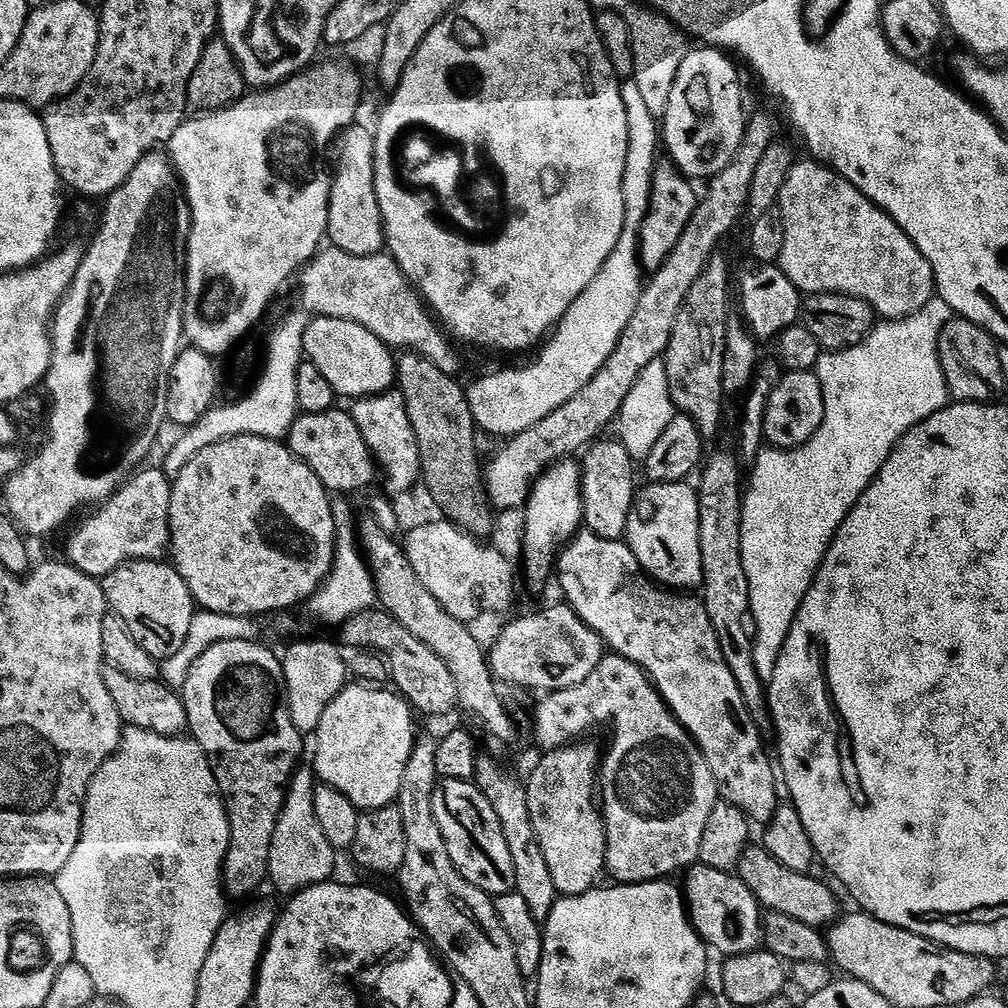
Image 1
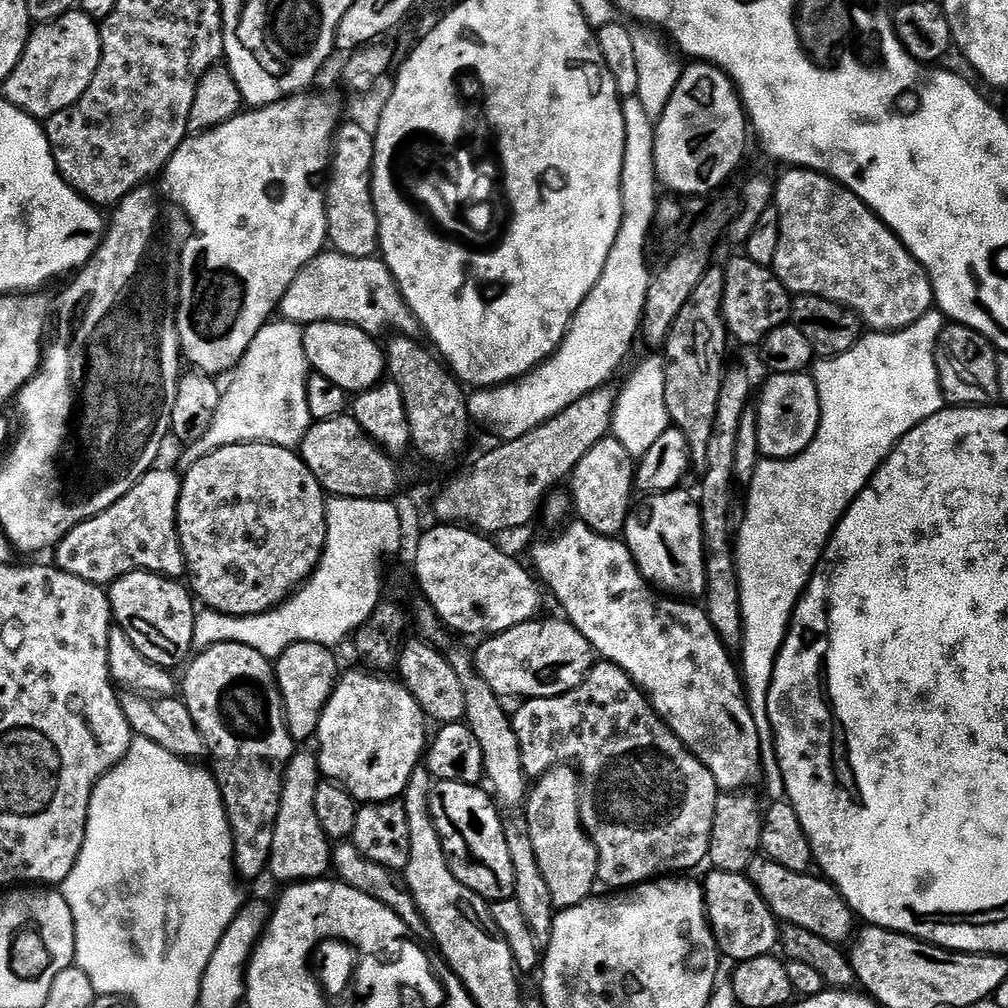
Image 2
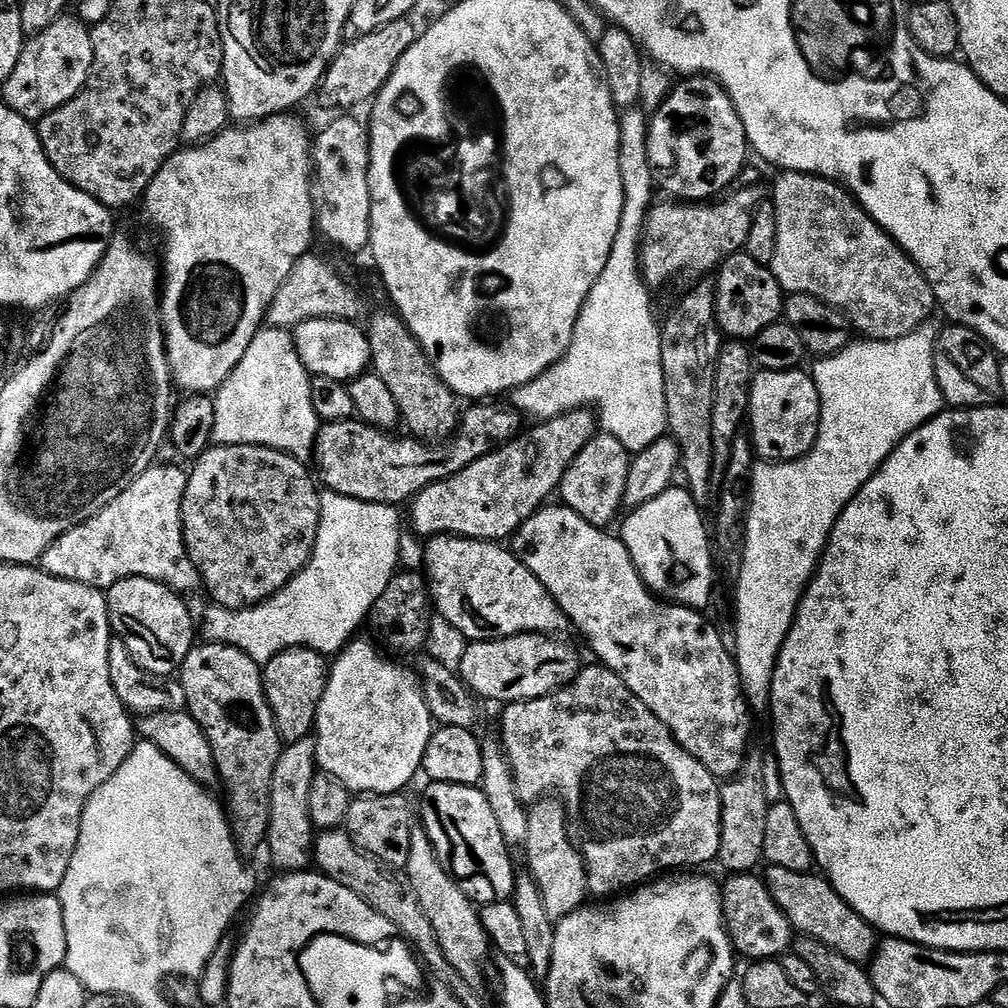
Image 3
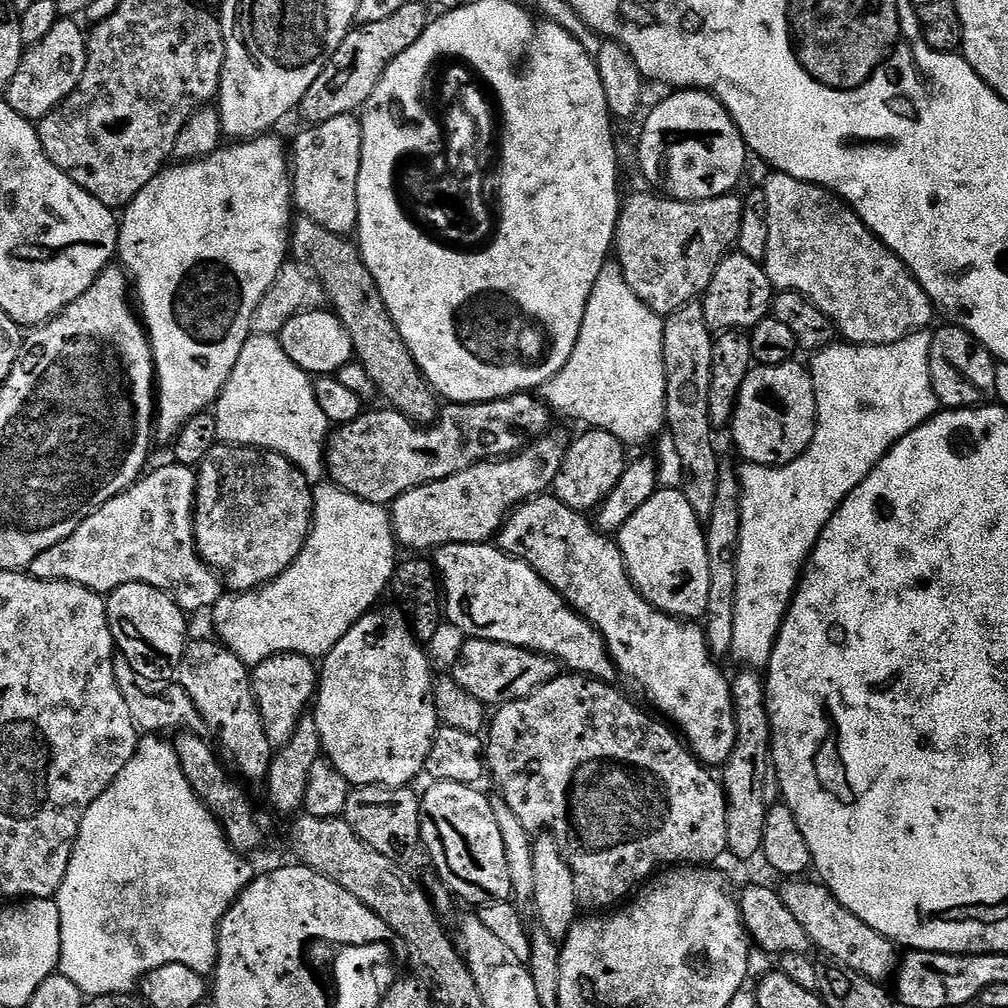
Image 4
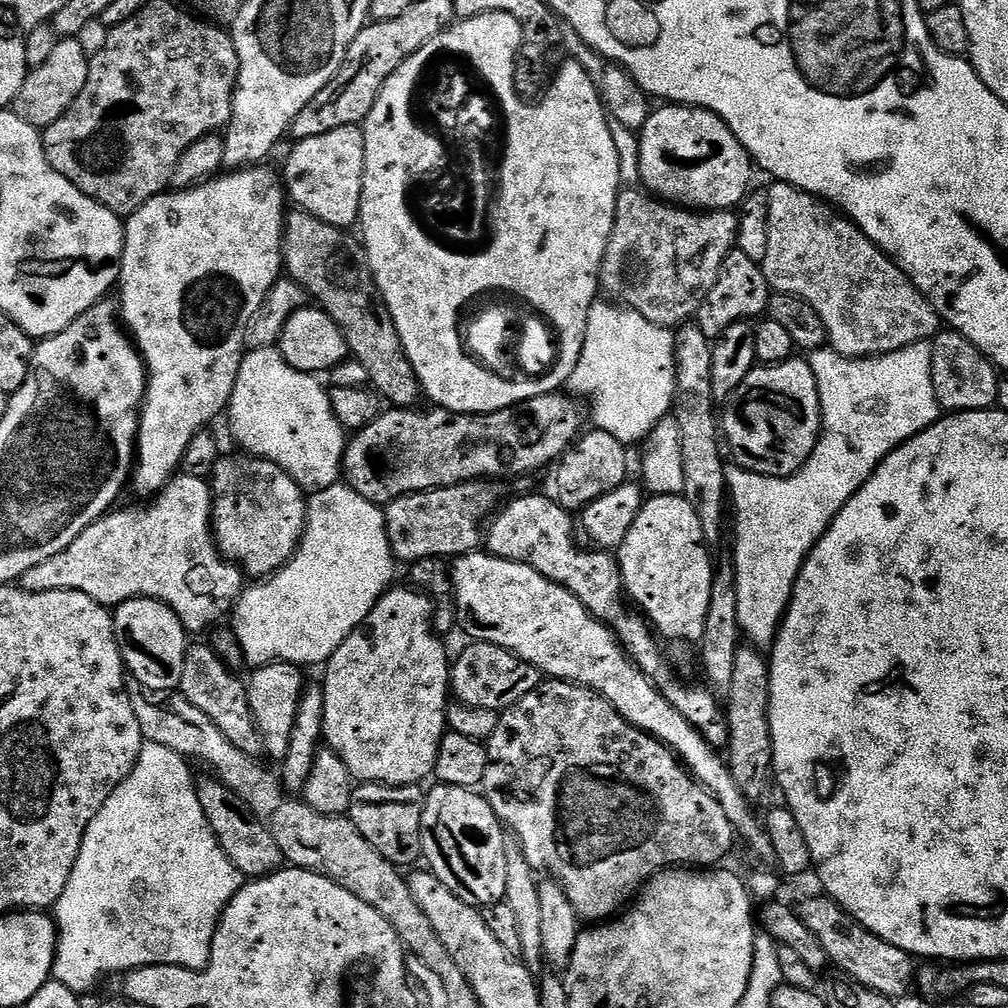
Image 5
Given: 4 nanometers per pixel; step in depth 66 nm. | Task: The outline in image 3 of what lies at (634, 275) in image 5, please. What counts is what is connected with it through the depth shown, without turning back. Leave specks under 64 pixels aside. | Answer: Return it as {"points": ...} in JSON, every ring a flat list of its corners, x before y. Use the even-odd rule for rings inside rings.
{"points":[[739,188,728,194,733,196,725,195,715,202,657,203,648,209,638,241,638,263,645,284,656,289,683,272,711,273,719,269,727,256,743,249,752,214,762,203,762,196,756,188]]}

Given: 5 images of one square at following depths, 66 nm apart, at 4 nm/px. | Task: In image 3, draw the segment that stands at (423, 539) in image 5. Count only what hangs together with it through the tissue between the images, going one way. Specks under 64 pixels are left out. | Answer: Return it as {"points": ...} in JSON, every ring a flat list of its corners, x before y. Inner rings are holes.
{"points":[[589,409,570,411,558,418,541,421,536,428,521,431,519,435,501,444,490,454,478,458,470,466,458,470,445,480,436,480,416,493,410,501,412,508,412,528,423,538,433,536,465,536,467,540,486,540,489,542,504,542,515,534,522,522,539,509,545,501,559,489,570,462,579,454,586,443,595,436,598,421,595,413]]}

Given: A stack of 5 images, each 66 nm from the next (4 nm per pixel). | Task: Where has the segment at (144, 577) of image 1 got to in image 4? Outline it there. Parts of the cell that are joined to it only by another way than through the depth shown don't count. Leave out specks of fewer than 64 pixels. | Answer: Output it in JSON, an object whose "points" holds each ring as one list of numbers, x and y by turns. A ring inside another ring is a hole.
{"points":[[130,583,107,593,108,621,119,655,124,656,142,678,162,682,177,679,184,649,190,643,188,620,174,597,154,586]]}

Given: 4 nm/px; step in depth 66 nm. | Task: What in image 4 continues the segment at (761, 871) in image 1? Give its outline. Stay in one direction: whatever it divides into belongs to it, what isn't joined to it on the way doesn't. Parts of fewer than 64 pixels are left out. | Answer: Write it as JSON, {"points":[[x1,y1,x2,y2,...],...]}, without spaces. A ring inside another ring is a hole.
{"points":[[792,878,785,888,779,889,782,902,786,902,786,910,794,914,794,919,806,930,813,945,825,952,829,961,841,964,844,968,854,970,866,978,884,982,895,973,898,967,898,948,891,944,878,930,870,930,862,918,850,914,829,888,809,878]]}

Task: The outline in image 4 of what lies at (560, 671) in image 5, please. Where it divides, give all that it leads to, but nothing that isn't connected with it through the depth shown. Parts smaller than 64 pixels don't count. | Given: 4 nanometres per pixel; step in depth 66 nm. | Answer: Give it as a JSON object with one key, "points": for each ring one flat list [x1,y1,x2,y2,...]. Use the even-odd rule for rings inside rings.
{"points":[[495,543,447,544,435,549,434,563,442,585,442,608,446,620,465,637,474,640,502,642,510,646,553,656,565,669,576,674,593,676,595,680,609,682,617,679,618,673,608,648,600,633,545,582,524,560,516,560]]}

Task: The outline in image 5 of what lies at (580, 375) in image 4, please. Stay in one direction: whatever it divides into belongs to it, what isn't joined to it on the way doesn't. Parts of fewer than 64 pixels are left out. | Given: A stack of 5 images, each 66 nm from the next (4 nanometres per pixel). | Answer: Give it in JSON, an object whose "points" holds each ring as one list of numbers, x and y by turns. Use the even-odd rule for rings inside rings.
{"points":[[597,302,590,310,582,358,578,358,578,366,574,366,574,374,570,374,566,388,573,397,581,401,588,400,589,406,592,407,592,420,596,423,593,425,599,431,614,434,618,442,632,446,647,440,654,426,658,426,658,422,673,411,675,376,673,329,663,328,661,324,642,318,642,314,638,314,632,308]]}

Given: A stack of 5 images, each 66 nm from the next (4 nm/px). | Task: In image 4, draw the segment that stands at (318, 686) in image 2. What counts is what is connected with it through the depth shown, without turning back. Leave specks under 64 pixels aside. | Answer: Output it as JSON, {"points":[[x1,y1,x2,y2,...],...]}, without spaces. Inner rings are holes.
{"points":[[283,652,266,658,266,662,257,664,251,669,252,693,262,714,262,726,266,730,266,738,270,738,273,749,284,748,286,742,294,738,298,722,313,703,318,691,318,668,312,664,315,663,302,654]]}

